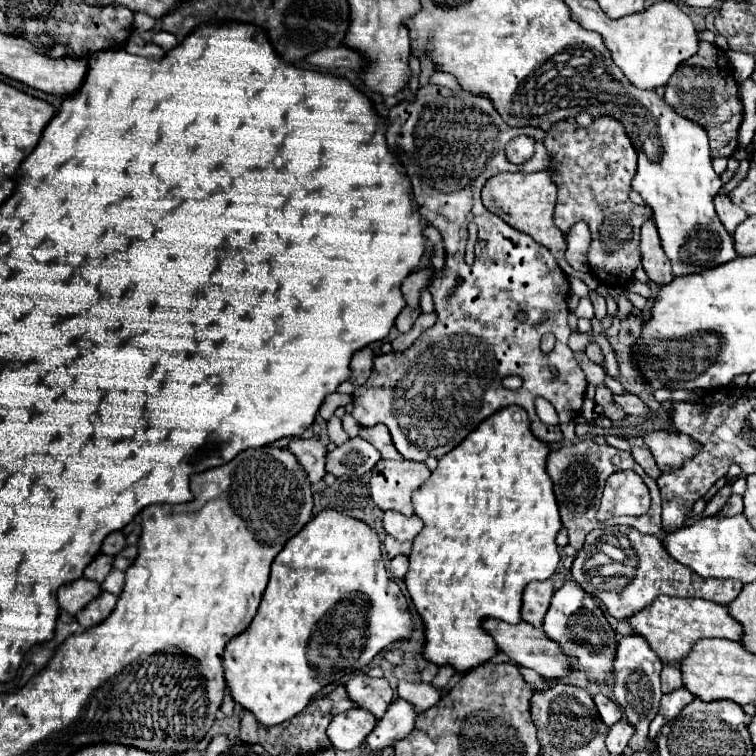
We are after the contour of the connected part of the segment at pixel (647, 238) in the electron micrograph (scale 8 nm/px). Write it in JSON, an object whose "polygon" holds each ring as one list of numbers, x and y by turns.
{"polygon":[[646,221,642,225,642,241,640,241,640,253,642,253,642,267,650,281,658,285,666,285,672,281,672,267,670,259,666,259,666,253,662,251,654,221]]}

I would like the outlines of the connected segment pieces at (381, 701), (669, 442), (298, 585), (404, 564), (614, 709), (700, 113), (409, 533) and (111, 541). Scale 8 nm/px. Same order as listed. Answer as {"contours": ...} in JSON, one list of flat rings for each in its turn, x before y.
{"contours":[[[366,673,354,675,346,683,346,691,358,707,370,711,374,717,382,717,394,699,394,691,384,677,374,679]],[[652,431,644,435,644,445,652,453,660,471,680,467,690,455,694,455,694,451,698,451,698,443,688,435,670,431]],[[324,509,316,517,312,517,312,521,306,523,306,527,294,539,290,539,290,543,286,543,286,547,278,553,278,559,274,559,274,567,272,567,272,573,270,573,266,595,262,597,262,603,258,607,258,615,254,617,254,623,242,635,234,637,226,645,224,661,222,661,226,685,228,685,230,693,232,693,232,699,238,705,242,705,246,711,252,711,252,715,260,723,264,723,266,727,280,725,280,723,292,719,294,715,298,715,322,687,326,687,326,685,330,685,334,681,340,681,342,677,354,675,356,671,364,669,386,645,402,641,402,639,408,639,410,633,412,633,412,615,410,615,410,611,406,607,406,599,404,599,400,587,386,575,382,553,380,553,380,541,378,541,376,531,370,529,366,523,354,519,354,517,338,513,334,509]],[[404,555,394,557,394,559,390,561,390,571,392,571,392,575,394,575,394,577,402,579,402,577,406,575,406,571,408,571,408,559,406,559]],[[596,695,596,697,594,697,594,703,596,703,596,709,598,709,598,713,600,713,600,719,602,719,606,725,614,725,616,721,622,719,620,707,618,707,614,701,610,701,606,695]],[[700,43,698,53,692,55,690,59,686,59,678,67,678,71,674,71,670,83,666,85,664,99,678,115,682,115,706,129,708,139,710,139,712,159,714,159,714,155,722,147,730,145,732,141,736,141,736,149,738,149,738,129,742,123,742,101,740,101,738,91,740,89,732,75,730,61,728,61,728,73,726,73,726,53,722,49,718,49,714,43,712,43,712,49,708,49]],[[384,511,382,517,384,529,388,535,392,535,398,541,412,541,420,531,422,531,422,519,416,515,402,515,398,511]],[[116,531,112,535,106,537,104,545,102,545,102,553,110,553,110,555,116,555,120,553,122,549,126,547,126,535,122,531]]]}

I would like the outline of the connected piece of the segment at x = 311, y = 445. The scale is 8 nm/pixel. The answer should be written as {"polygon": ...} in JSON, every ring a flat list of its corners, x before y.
{"polygon":[[292,439,288,449,296,455,300,465,308,473,310,483,322,481,322,477,326,475,324,465,326,465,326,453,328,451,318,439]]}

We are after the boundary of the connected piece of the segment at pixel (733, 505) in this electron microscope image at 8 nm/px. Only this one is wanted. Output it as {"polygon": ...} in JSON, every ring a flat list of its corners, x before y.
{"polygon":[[732,495,728,499,728,503,724,505,724,509,720,511,720,515,736,515,744,511,744,503,742,503,742,495]]}

